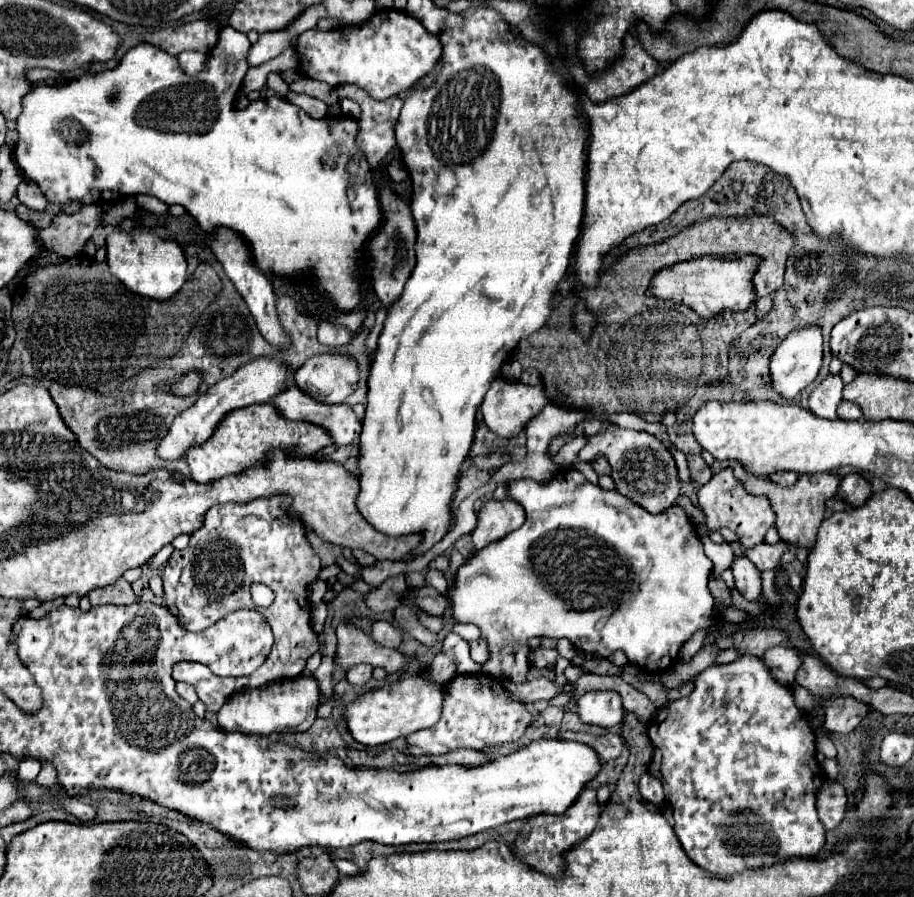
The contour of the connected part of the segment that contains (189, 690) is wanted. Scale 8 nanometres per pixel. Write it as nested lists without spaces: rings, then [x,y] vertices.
[[[177,682],[177,694],[179,694],[183,700],[187,700],[191,706],[197,702],[197,694],[195,694],[193,686],[187,684],[187,682]]]

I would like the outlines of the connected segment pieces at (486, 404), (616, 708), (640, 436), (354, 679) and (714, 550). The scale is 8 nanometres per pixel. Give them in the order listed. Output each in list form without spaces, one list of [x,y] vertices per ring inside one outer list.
[[[495,378],[495,380],[491,382],[489,392],[487,392],[485,398],[483,398],[481,412],[483,412],[485,424],[487,424],[497,436],[511,438],[511,436],[517,436],[517,432],[523,430],[523,428],[527,426],[527,422],[529,422],[531,418],[535,418],[547,402],[549,402],[549,400],[547,400],[545,390],[543,390],[541,384],[531,386],[531,384],[523,384],[523,382],[509,382],[509,380],[505,380],[505,378]]]
[[[587,692],[579,698],[579,718],[585,724],[611,728],[623,722],[625,710],[617,692]]]
[[[615,426],[591,436],[587,446],[577,454],[577,462],[591,462],[597,454],[603,454],[609,460],[613,468],[611,478],[617,484],[617,492],[643,506],[647,512],[659,514],[675,504],[675,498],[681,490],[681,484],[677,480],[677,468],[667,448],[655,436]]]
[[[355,664],[347,670],[347,680],[357,686],[357,684],[365,684],[367,680],[371,680],[371,672],[373,672],[373,666],[371,664]]]
[[[707,534],[701,536],[701,542],[705,546],[705,554],[711,558],[711,562],[715,566],[713,568],[715,576],[719,576],[723,570],[727,570],[733,564],[735,556],[733,556],[733,550],[729,544],[715,544],[715,542],[711,542],[711,538]]]

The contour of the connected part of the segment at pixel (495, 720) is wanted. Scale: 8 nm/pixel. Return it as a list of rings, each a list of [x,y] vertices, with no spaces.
[[[485,674],[475,676],[455,676],[445,690],[443,716],[441,720],[427,728],[413,732],[407,738],[409,754],[447,754],[455,748],[487,748],[503,742],[515,742],[523,736],[525,728],[531,722],[531,714],[519,702],[509,702],[501,694],[501,684]]]

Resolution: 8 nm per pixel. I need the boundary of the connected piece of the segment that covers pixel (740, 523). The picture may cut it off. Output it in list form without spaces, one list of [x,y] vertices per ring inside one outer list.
[[[725,468],[719,474],[715,474],[705,486],[699,488],[697,492],[699,506],[707,516],[707,528],[709,530],[719,530],[727,526],[739,536],[739,542],[745,548],[753,548],[765,540],[765,532],[775,524],[775,512],[771,510],[771,504],[767,498],[755,498],[753,494],[747,494],[743,490],[743,484],[735,478],[735,474]]]

